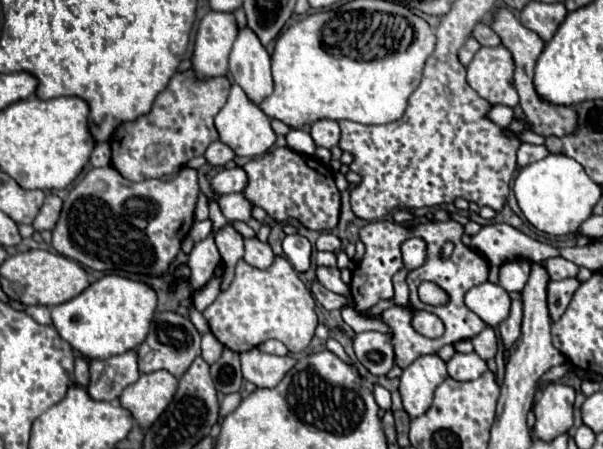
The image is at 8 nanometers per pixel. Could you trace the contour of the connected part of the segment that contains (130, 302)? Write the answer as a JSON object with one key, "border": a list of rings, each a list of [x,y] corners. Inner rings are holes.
{"border":[[[106,274],[94,284],[90,284],[76,298],[54,306],[52,320],[58,334],[74,350],[84,354],[86,358],[106,360],[142,344],[148,334],[152,316],[156,312],[156,304],[156,292],[148,284],[118,274]]]}

